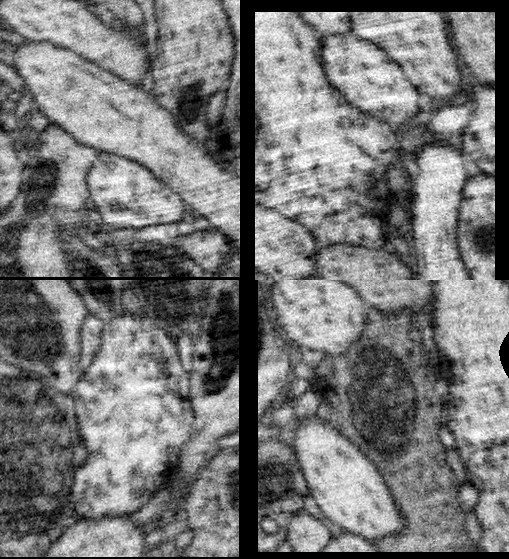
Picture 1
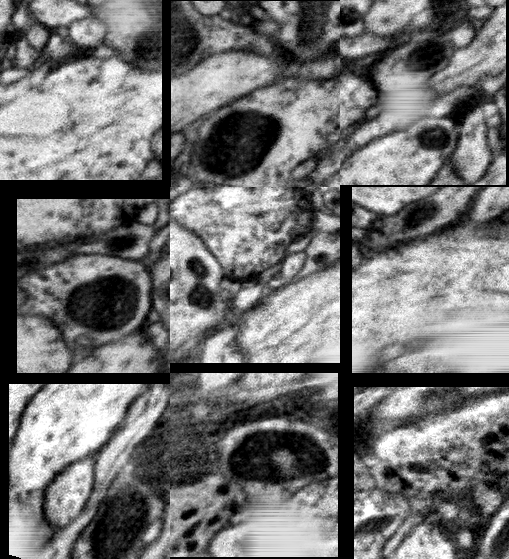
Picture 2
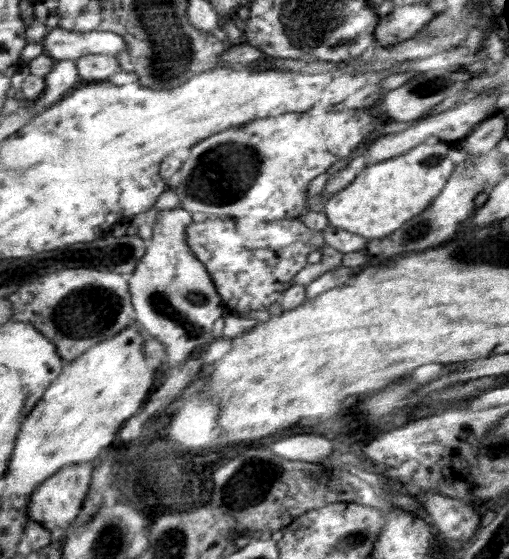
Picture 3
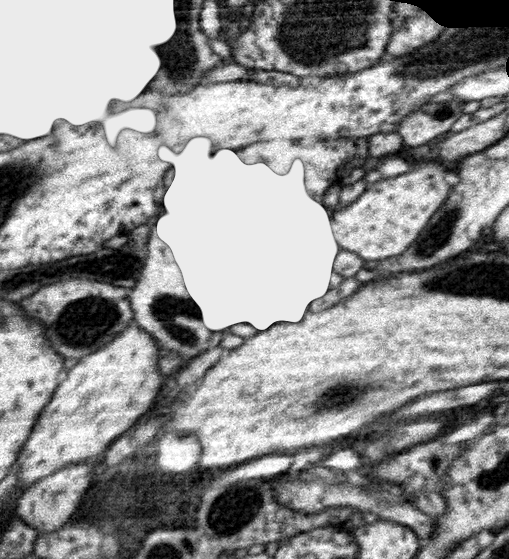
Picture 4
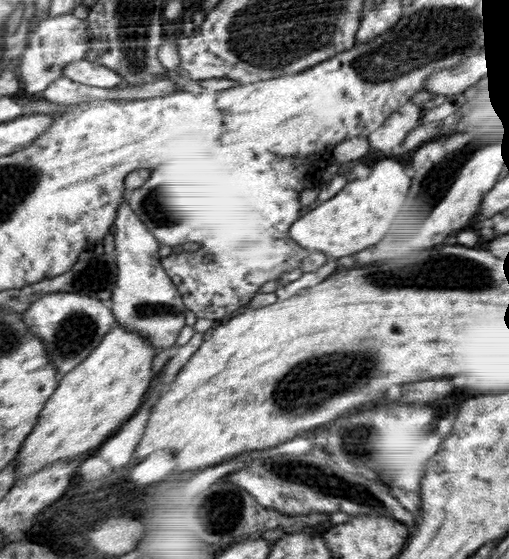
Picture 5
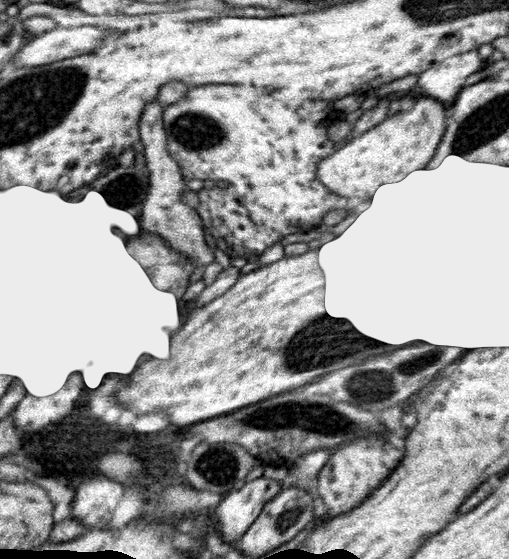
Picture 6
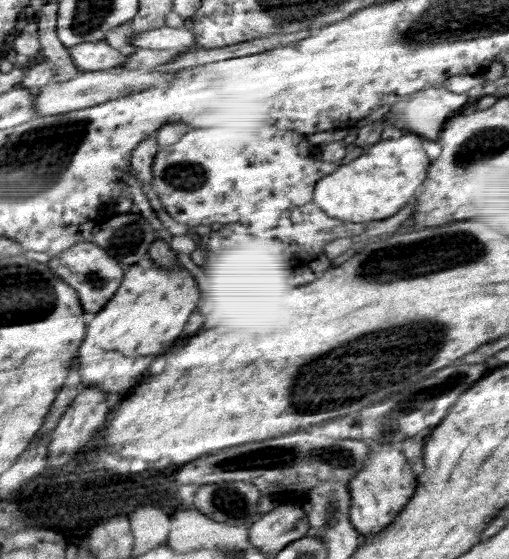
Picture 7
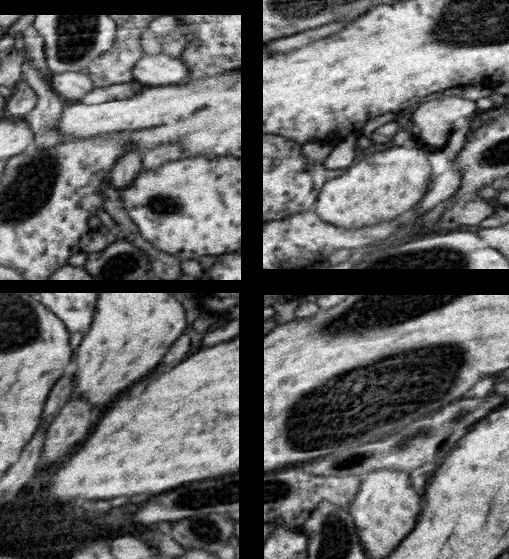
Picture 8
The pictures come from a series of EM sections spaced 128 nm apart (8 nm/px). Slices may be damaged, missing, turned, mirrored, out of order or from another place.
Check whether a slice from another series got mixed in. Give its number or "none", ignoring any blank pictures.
1

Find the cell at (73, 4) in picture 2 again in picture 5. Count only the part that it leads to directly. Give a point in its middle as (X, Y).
(85, 71)

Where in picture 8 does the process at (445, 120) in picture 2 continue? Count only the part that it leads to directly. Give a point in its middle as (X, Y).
(378, 188)

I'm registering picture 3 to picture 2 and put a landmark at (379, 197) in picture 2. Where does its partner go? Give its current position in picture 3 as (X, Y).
(367, 223)

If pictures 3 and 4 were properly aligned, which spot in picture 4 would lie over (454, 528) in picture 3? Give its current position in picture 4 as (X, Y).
(446, 554)

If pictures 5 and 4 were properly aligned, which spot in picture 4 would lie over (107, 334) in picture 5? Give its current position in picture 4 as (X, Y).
(125, 319)

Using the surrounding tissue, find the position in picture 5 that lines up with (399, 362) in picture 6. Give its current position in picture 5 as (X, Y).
(383, 416)

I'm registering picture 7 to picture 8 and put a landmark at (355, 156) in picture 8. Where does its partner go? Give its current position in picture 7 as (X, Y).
(349, 147)

